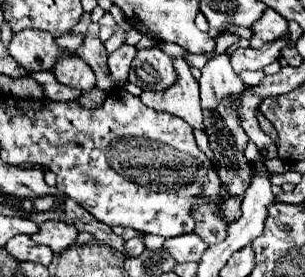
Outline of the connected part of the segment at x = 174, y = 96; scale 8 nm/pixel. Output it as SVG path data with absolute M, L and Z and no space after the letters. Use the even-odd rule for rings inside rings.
M173 59L173 65L177 73L175 83L163 91L143 91L141 101L155 111L177 115L187 123L201 121L199 83L191 75L191 69L183 59Z

